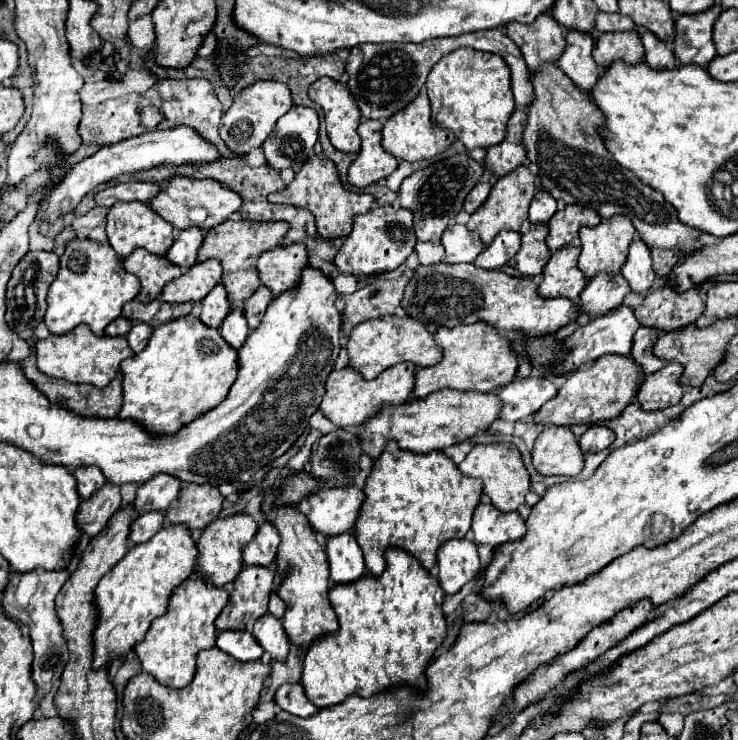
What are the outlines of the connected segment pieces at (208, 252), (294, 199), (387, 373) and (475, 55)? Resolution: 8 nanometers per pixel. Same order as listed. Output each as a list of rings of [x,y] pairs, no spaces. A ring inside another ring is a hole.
[[[226,220],[224,224],[218,224],[216,228],[210,228],[204,236],[204,242],[198,252],[198,260],[210,260],[218,258],[222,262],[222,284],[228,292],[228,300],[232,304],[240,304],[252,292],[260,286],[258,270],[256,270],[256,258],[264,250],[276,248],[284,234],[288,230],[288,224],[284,222],[248,222],[248,220]]]
[[[310,156],[302,168],[296,172],[294,180],[282,190],[282,192],[274,192],[272,196],[268,196],[270,202],[274,204],[290,204],[290,206],[298,206],[298,208],[306,208],[314,214],[316,218],[316,228],[318,234],[322,238],[344,238],[350,234],[352,230],[352,218],[358,214],[364,214],[372,208],[374,198],[370,194],[354,194],[350,190],[346,190],[338,178],[338,170],[334,166],[332,160],[328,160],[326,156]]]
[[[406,362],[384,370],[374,380],[360,378],[360,374],[352,368],[334,370],[334,372],[330,372],[330,376],[326,380],[326,394],[322,398],[320,410],[338,428],[348,428],[348,426],[358,428],[368,418],[374,416],[374,410],[380,410],[382,406],[388,406],[388,404],[394,404],[394,406],[404,404],[408,400],[408,396],[412,396],[412,390],[414,390],[414,372],[416,372],[416,366],[406,364]]]
[[[458,48],[432,66],[426,88],[436,124],[452,130],[468,150],[488,148],[504,140],[506,122],[514,112],[514,98],[510,90],[510,68],[500,56]]]

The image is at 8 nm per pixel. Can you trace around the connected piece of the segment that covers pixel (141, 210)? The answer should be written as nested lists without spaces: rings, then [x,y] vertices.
[[[120,202],[114,204],[108,212],[108,222],[106,222],[106,234],[110,246],[116,250],[120,258],[126,258],[136,246],[146,248],[152,254],[164,256],[166,250],[172,246],[174,236],[172,236],[172,224],[168,224],[160,214],[152,212],[152,208],[144,202]]]

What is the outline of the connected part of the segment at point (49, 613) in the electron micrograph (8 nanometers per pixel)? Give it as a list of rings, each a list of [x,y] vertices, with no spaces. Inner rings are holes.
[[[38,570],[38,578],[40,578],[40,590],[34,592],[34,596],[30,598],[30,604],[22,606],[14,594],[16,594],[16,586],[18,586],[18,580],[20,576],[14,574],[10,578],[10,584],[8,588],[4,590],[4,596],[2,596],[2,606],[6,610],[6,614],[14,620],[22,620],[30,626],[30,638],[32,638],[32,648],[34,648],[34,660],[32,660],[32,680],[36,684],[36,700],[40,700],[42,696],[46,696],[58,682],[62,670],[64,670],[64,664],[68,662],[68,648],[66,648],[66,642],[62,638],[62,632],[60,632],[60,620],[56,616],[56,610],[54,610],[54,598],[58,594],[58,590],[62,588],[62,584],[66,582],[68,578],[68,570],[62,570],[62,572],[46,572],[46,570]]]

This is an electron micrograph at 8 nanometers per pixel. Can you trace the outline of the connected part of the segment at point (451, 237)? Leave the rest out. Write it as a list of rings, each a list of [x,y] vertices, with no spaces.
[[[452,224],[444,230],[442,246],[446,248],[446,254],[442,258],[442,262],[446,262],[446,264],[474,262],[476,256],[484,250],[484,244],[476,236],[476,232],[468,230],[462,224]]]

